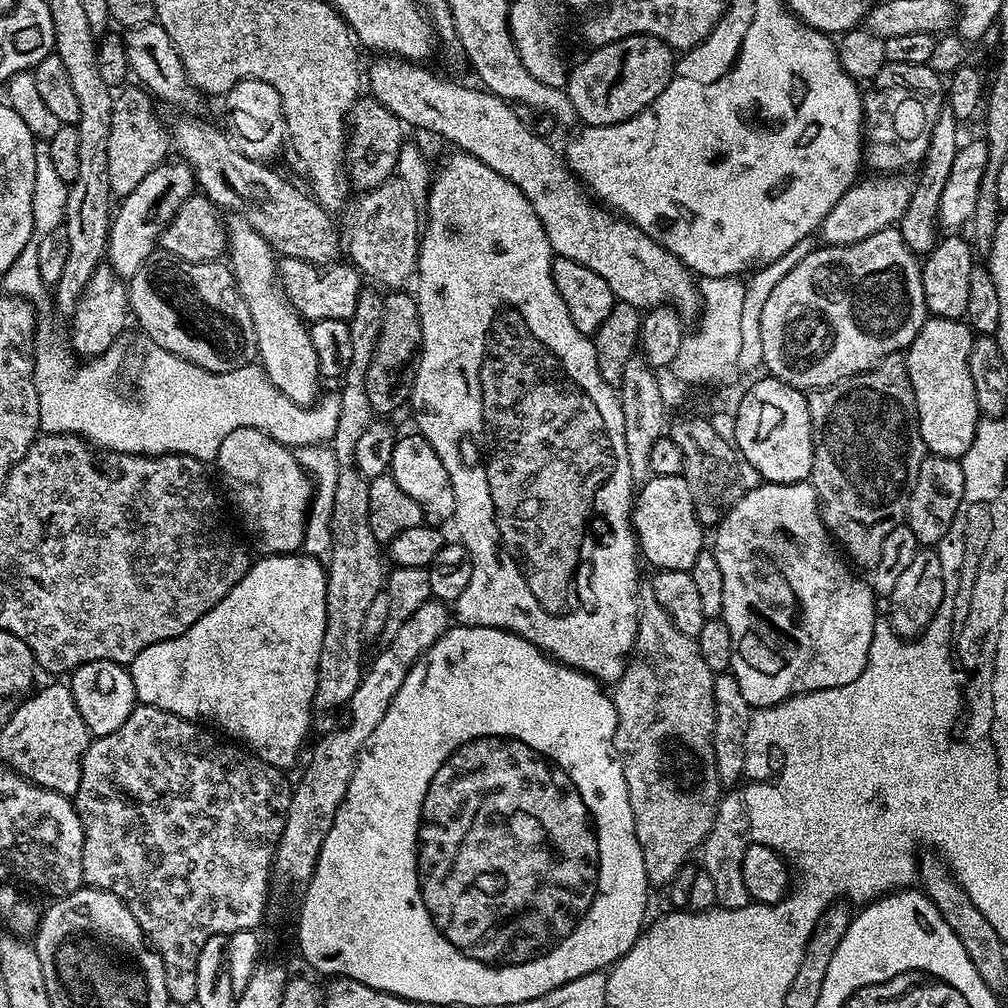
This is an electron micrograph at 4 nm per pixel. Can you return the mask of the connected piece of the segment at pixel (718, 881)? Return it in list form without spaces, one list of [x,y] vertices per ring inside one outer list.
[[[736,790],[725,791],[721,795],[720,805],[716,807],[716,821],[710,826],[710,834],[706,834],[702,845],[702,853],[704,852],[702,870],[710,874],[714,881],[714,894],[719,907],[745,908],[750,903],[746,882],[742,879],[742,857],[750,843],[749,830],[750,818],[743,795]]]

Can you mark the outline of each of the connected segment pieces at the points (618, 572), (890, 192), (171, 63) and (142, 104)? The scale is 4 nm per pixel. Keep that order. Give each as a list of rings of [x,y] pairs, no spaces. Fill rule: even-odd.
[[[452,150],[448,161],[440,168],[440,177],[436,176],[431,181],[426,215],[428,215],[428,222],[426,218],[420,237],[420,256],[416,259],[416,275],[414,277],[414,285],[416,284],[414,295],[420,315],[422,342],[420,343],[420,359],[416,366],[416,377],[412,383],[410,408],[417,412],[416,424],[420,427],[417,428],[419,435],[424,436],[426,442],[430,442],[430,446],[434,446],[438,458],[442,458],[442,466],[446,466],[446,474],[450,474],[450,482],[454,486],[454,502],[456,503],[454,525],[456,524],[456,532],[460,535],[457,537],[459,543],[464,544],[472,556],[470,586],[466,586],[466,590],[462,590],[460,597],[454,601],[455,623],[465,628],[482,626],[483,628],[501,628],[507,632],[513,632],[526,638],[545,656],[552,657],[560,664],[564,664],[568,668],[576,668],[580,672],[585,672],[587,676],[593,676],[595,680],[600,681],[601,685],[615,685],[616,681],[622,678],[624,668],[628,664],[628,657],[632,655],[632,649],[636,647],[636,631],[638,630],[638,614],[640,612],[640,585],[642,583],[640,566],[636,562],[636,560],[638,561],[638,545],[632,526],[634,485],[630,478],[630,458],[626,456],[626,438],[622,434],[622,406],[617,389],[613,385],[607,384],[602,378],[602,374],[598,370],[595,343],[589,336],[582,334],[582,330],[578,330],[578,326],[574,326],[574,322],[570,318],[570,310],[566,306],[566,302],[562,302],[562,294],[558,294],[558,286],[554,286],[554,278],[552,277],[554,253],[546,238],[546,230],[542,230],[542,222],[538,222],[538,214],[534,214],[534,206],[530,206],[530,202],[526,202],[526,194],[522,194],[522,190],[518,190],[518,186],[514,186],[514,182],[502,178],[502,174],[490,170],[490,166],[478,162],[469,152]]]
[[[880,174],[876,180],[864,180],[852,185],[834,202],[834,210],[826,214],[826,218],[818,229],[825,245],[846,246],[854,242],[862,242],[862,238],[870,238],[870,234],[878,234],[878,230],[899,225],[902,214],[906,214],[906,206],[910,202],[912,184],[904,181],[900,174]]]
[[[153,22],[146,26],[134,26],[123,33],[126,46],[128,70],[133,77],[136,76],[141,85],[157,101],[165,100],[176,108],[181,108],[181,113],[196,114],[200,108],[202,94],[190,82],[186,70],[182,66],[182,58],[178,58],[178,50],[174,50],[174,42],[166,34],[166,30],[158,23]]]
[[[125,87],[113,99],[110,114],[110,190],[116,198],[130,194],[130,190],[150,174],[150,170],[170,156],[170,132],[156,113],[153,97],[143,87],[132,87]]]

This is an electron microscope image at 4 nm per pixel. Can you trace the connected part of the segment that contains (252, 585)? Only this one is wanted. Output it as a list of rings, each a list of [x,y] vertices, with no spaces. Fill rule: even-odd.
[[[265,556],[257,561],[222,602],[198,618],[181,636],[146,646],[132,660],[130,671],[139,703],[161,708],[183,720],[221,728],[216,730],[242,742],[262,762],[289,770],[295,766],[300,747],[312,728],[318,654],[322,650],[322,634],[326,634],[328,578],[325,565],[312,556]]]

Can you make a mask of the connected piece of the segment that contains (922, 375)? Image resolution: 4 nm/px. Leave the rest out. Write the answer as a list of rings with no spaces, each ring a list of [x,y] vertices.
[[[931,317],[906,349],[904,361],[916,399],[918,426],[925,449],[933,456],[960,460],[974,442],[976,426],[982,419],[970,378],[970,346],[974,333],[964,320]]]

